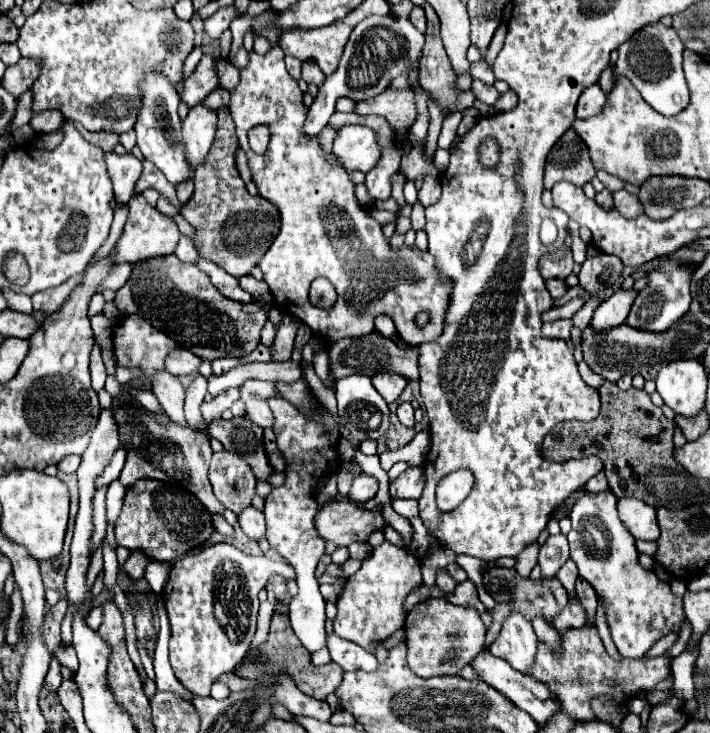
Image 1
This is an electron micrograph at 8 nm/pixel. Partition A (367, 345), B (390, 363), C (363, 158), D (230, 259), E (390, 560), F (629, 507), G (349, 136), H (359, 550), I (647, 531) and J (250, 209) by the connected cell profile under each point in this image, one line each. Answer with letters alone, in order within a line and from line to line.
A B
C G
D J
E
F I
H

